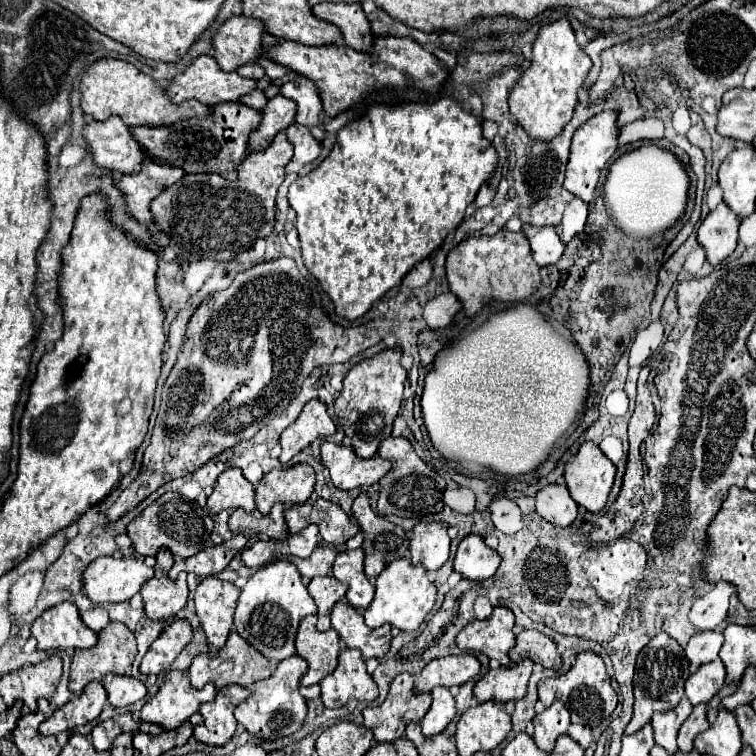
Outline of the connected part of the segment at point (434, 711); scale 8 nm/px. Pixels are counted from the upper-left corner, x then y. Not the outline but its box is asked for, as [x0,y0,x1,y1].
[420,687,456,737]

